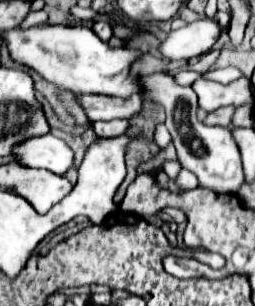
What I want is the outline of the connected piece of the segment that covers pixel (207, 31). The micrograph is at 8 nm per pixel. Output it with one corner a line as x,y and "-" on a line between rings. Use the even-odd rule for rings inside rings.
202,19
188,23
176,31
170,31
160,43
158,51
164,59
196,59
212,49
220,37
220,27
214,19

